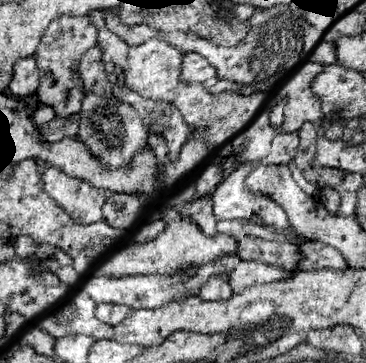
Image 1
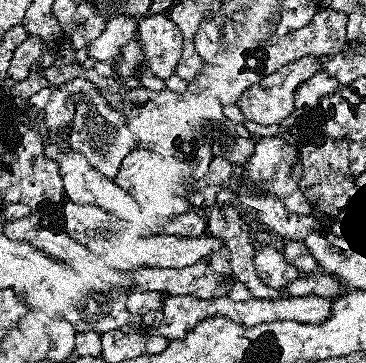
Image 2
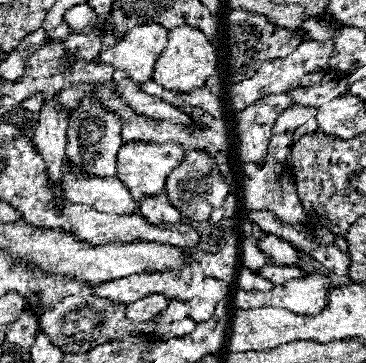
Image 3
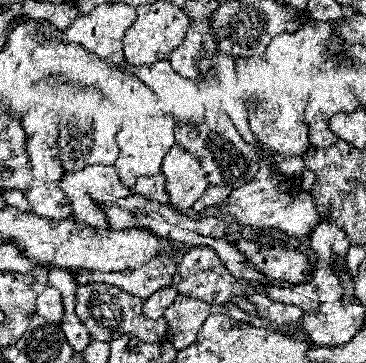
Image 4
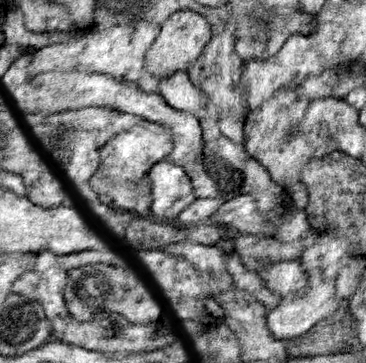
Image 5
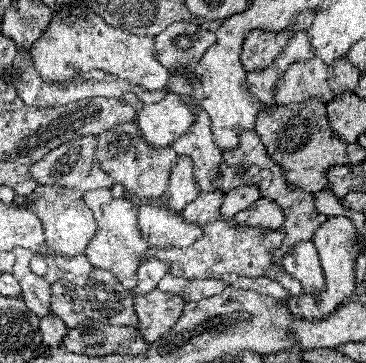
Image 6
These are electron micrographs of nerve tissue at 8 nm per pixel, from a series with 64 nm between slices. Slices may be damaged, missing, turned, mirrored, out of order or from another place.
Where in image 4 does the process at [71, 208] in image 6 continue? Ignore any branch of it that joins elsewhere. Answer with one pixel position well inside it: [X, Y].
[42, 125]

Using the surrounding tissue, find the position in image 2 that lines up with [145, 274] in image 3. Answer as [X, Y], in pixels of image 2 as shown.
[146, 264]

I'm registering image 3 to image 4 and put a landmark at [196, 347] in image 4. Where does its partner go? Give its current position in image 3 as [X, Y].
[214, 322]

